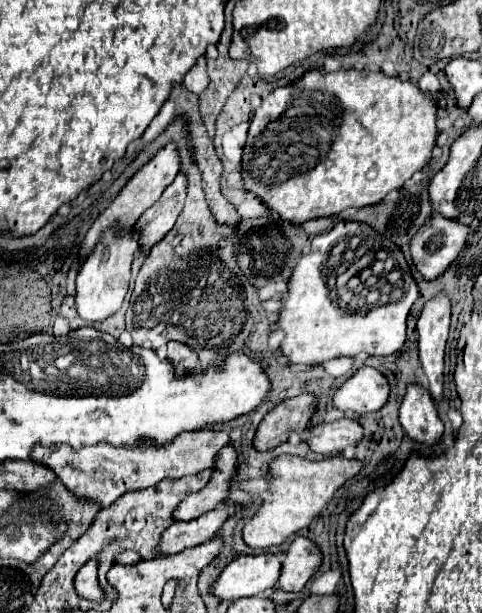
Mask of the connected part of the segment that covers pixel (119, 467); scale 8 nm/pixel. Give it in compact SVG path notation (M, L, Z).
M185 431L167 445L141 443L133 447L127 445L113 447L109 443L95 443L81 449L73 449L65 443L57 443L53 447L33 445L29 459L33 463L41 463L43 467L49 467L75 495L95 501L99 507L107 507L115 503L129 489L135 491L147 489L165 477L185 477L185 475L195 475L203 469L211 469L213 455L217 455L221 445L227 443L229 443L227 431L199 431L199 433Z

